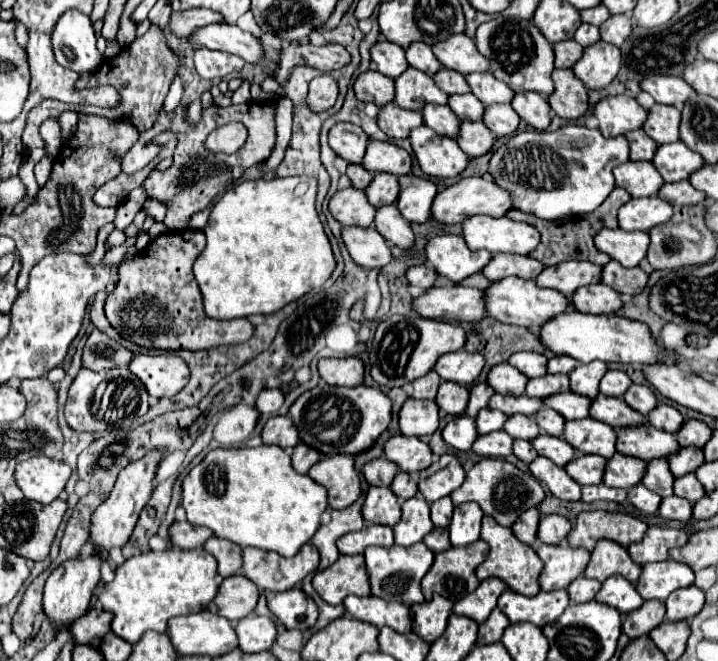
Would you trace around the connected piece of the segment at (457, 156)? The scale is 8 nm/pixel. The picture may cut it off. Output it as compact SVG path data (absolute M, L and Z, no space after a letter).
M426 125L410 133L410 145L422 171L430 177L456 177L468 165L468 155L452 137L440 137Z

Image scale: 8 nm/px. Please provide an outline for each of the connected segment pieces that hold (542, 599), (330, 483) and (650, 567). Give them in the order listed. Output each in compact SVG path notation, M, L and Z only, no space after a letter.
M506 589L498 599L498 607L500 611L504 611L510 623L528 621L528 623L534 623L536 627L546 627L548 623L556 621L556 617L564 613L568 603L570 599L564 589L552 591L552 593L540 591L534 597L526 597L512 589Z
M352 455L324 457L310 467L308 475L326 487L330 509L344 509L360 497L360 477L354 469Z
M666 559L660 563L644 565L636 589L642 595L642 599L664 601L672 591L688 587L692 583L694 583L694 573L692 569L688 569L688 565L678 563L674 559Z

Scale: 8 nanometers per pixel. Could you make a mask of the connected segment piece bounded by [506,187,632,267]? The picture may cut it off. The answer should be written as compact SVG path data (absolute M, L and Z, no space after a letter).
M614 187L614 191L608 195L608 199L604 201L604 205L600 205L600 209L594 209L592 213L584 215L584 217L572 217L572 219L556 219L556 221L544 221L544 219L538 219L538 217L532 217L532 215L526 215L526 213L520 213L518 209L512 209L510 213L506 213L508 219L514 219L514 221L524 221L524 223L530 223L532 227L536 227L540 231L540 243L538 247L530 253L530 257L538 259L540 263L544 263L546 267L548 265L556 265L560 261L568 261L568 259L582 259L582 261L592 261L596 265L606 265L610 261L610 257L606 253L600 253L594 243L592 243L592 237L604 229L604 227L610 227L610 229L616 229L618 227L618 221L616 221L616 211L620 205L624 205L626 201L630 201L630 193L624 191L622 187Z

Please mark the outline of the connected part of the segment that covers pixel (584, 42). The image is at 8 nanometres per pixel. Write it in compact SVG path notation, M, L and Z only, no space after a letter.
M582 23L574 35L574 39L582 45L582 47L588 47L596 41L600 41L600 35L598 35L598 29L594 25L588 25L588 23Z

